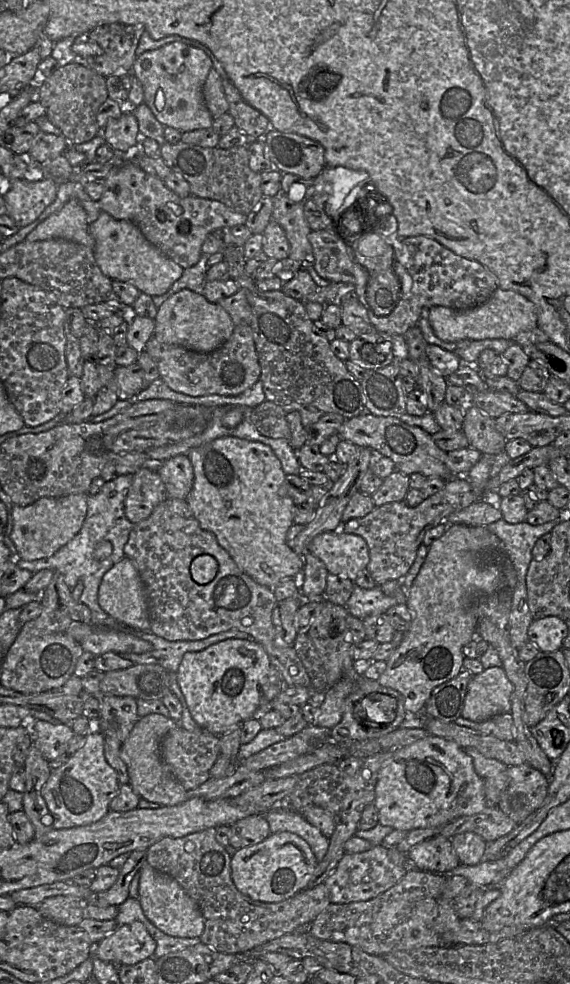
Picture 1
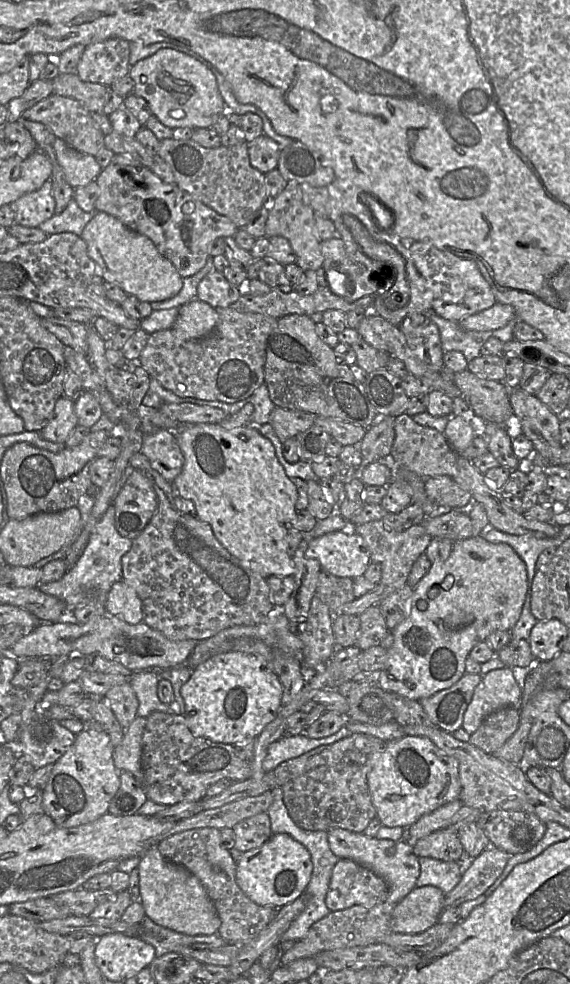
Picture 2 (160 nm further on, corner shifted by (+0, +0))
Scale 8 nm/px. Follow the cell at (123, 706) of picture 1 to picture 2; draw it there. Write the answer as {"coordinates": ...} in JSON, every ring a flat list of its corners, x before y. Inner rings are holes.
{"coordinates":[[129,683,112,687,106,694,108,706,120,723,123,730,127,729,137,717,139,702]]}

